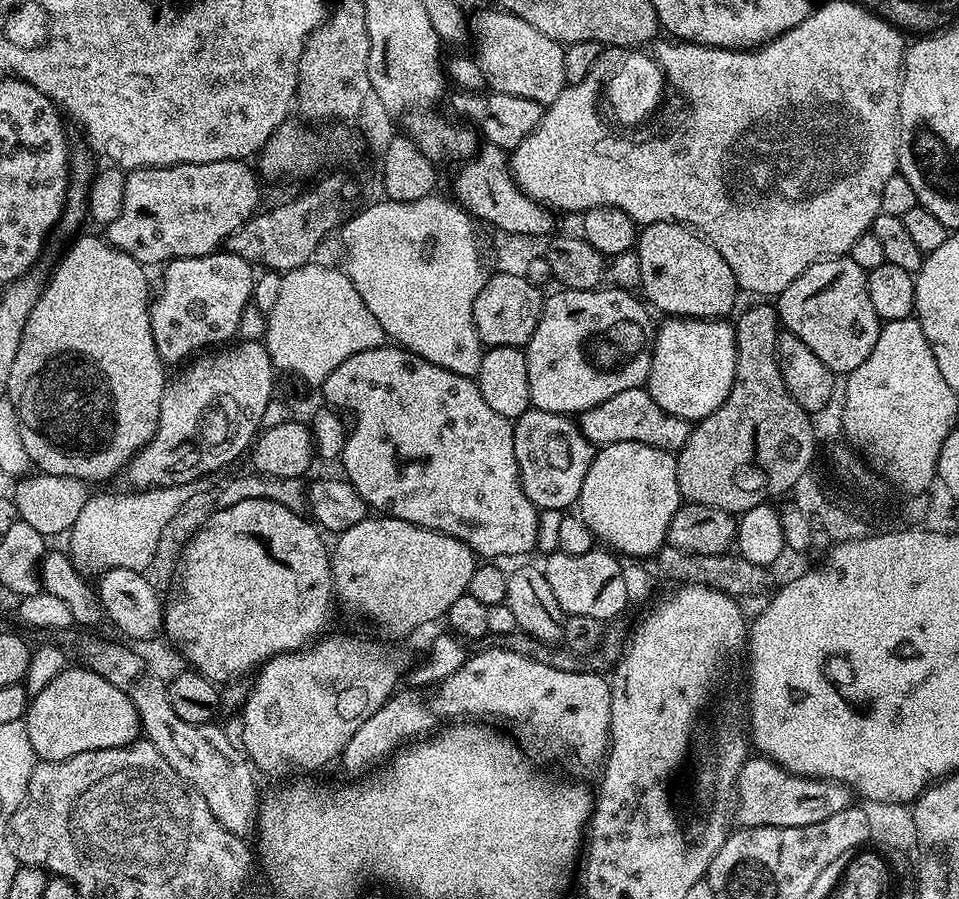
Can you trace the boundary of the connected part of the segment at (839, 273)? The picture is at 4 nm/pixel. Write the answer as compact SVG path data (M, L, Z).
M848 254L819 260L802 270L802 274L780 292L774 307L779 323L802 338L816 357L837 374L852 372L869 358L882 325L880 315L870 303L868 273Z

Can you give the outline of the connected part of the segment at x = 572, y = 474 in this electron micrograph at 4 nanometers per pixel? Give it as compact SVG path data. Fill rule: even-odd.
M531 407L523 412L512 425L514 434L514 458L518 458L518 474L522 482L522 490L526 490L526 498L537 510L568 510L577 503L582 490L582 482L586 482L586 470L590 470L594 446L582 434L579 423L575 419L558 412L547 412Z

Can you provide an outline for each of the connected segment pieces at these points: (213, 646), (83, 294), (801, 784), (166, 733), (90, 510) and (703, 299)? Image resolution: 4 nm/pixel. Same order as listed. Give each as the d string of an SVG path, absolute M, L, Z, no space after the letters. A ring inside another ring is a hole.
M250 498L214 512L192 537L187 537L175 575L162 600L162 632L192 663L189 665L208 680L236 682L270 658L283 652L297 652L329 631L332 604L334 608L332 558L329 545L324 545L321 529L311 519L278 502Z
M77 235L64 261L57 266L49 278L48 284L43 285L38 302L34 310L30 310L30 318L22 330L22 342L18 342L18 354L14 354L14 366L10 366L10 378L6 398L14 406L18 414L18 422L22 430L22 443L26 446L26 454L37 469L46 474L58 474L78 478L85 482L92 480L108 480L115 472L123 473L141 450L154 438L158 430L158 414L160 403L166 383L166 365L160 359L158 350L154 346L152 333L152 309L150 307L150 292L148 296L148 276L145 265L139 264L130 254L118 250L113 244L108 243L103 235L80 236Z
M753 755L740 772L735 819L740 828L762 826L814 826L814 822L826 822L833 814L853 807L853 789L837 780L819 780L817 776L799 776L787 772L767 755Z
M84 636L76 648L80 655L79 663L106 678L106 682L118 686L118 690L134 702L140 711L143 735L174 768L174 772L206 798L210 812L228 832L239 836L253 833L258 826L260 798L253 767L237 741L233 737L232 741L216 722L195 725L178 718L170 706L165 677L160 677L148 665L146 657L139 656L134 649L127 648L132 646L124 644L103 640L100 636Z
M175 484L169 488L149 488L115 497L91 495L66 538L73 564L87 575L102 574L114 568L144 571L150 555L158 546L164 524L175 520L182 512L192 490L192 484Z
M674 220L643 225L634 251L641 263L639 287L643 299L657 313L665 312L665 317L689 320L719 320L733 315L732 307L738 293L736 276L730 266L726 266L726 258L689 225Z

